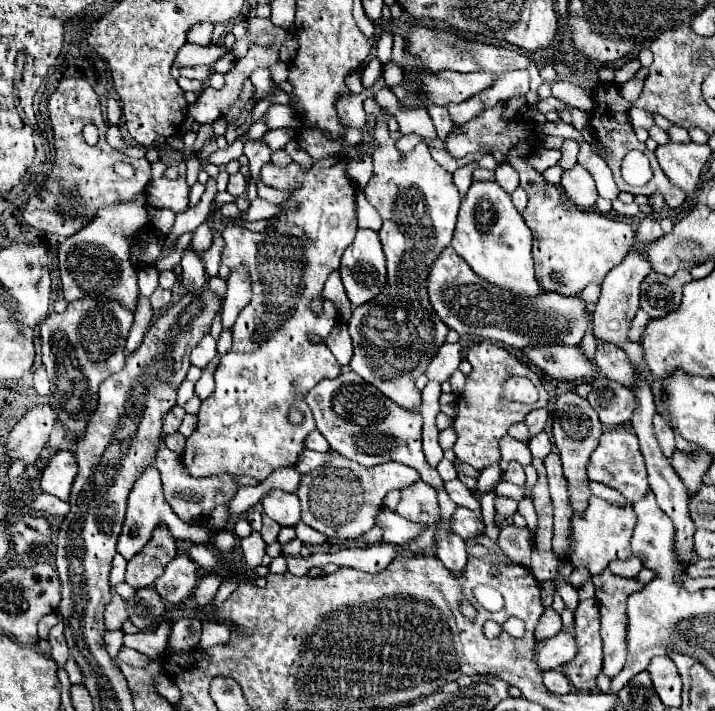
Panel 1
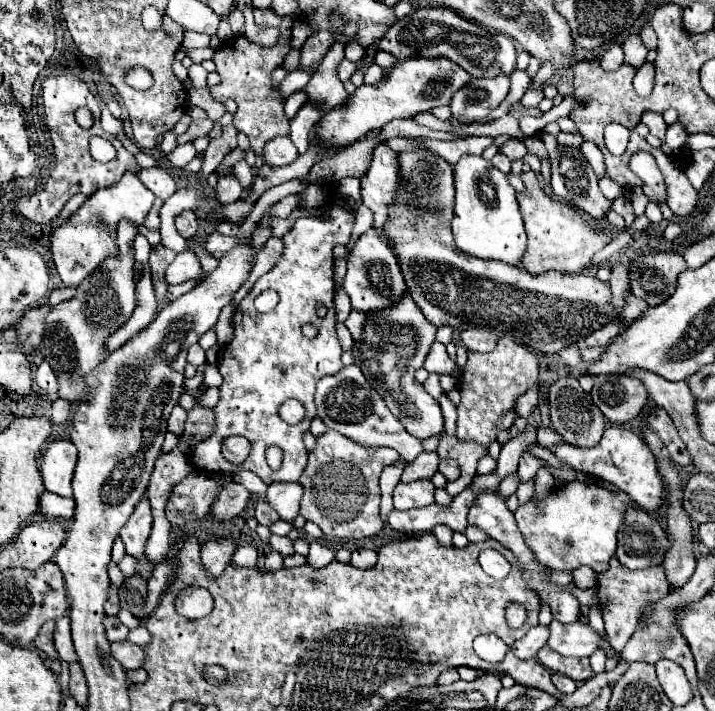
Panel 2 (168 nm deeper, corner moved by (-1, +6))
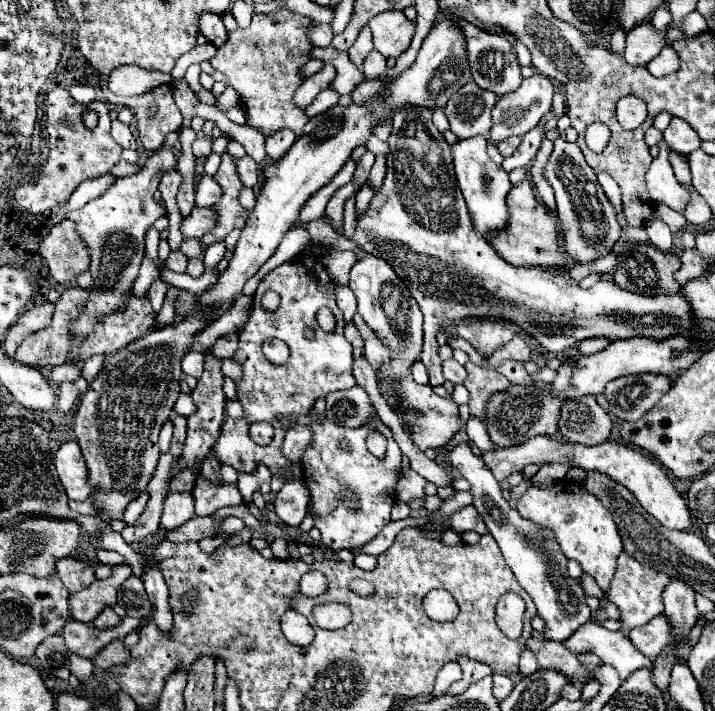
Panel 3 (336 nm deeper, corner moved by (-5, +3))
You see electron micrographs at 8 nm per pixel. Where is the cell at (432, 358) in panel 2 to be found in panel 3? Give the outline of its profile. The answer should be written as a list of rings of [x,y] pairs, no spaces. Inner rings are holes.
[[[451,358],[443,362],[443,376],[445,380],[451,380],[453,384],[463,384],[467,372],[465,372],[465,366],[461,366],[457,360]]]

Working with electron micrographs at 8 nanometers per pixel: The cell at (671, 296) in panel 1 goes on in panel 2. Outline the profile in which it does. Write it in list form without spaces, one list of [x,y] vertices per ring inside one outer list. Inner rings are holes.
[[[677,251],[635,255],[631,259],[631,293],[647,305],[661,305],[677,289],[677,275],[687,269]]]

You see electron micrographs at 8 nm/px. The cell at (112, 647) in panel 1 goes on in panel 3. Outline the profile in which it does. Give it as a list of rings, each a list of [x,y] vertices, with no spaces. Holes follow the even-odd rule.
[[[105,608],[95,620],[93,620],[93,624],[97,626],[97,628],[113,628],[113,626],[117,626],[119,624],[119,616],[111,610],[111,608]]]

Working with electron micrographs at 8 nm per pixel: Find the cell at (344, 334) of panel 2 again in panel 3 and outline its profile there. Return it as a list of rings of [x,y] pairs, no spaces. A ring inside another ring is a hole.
[[[347,322],[345,324],[345,338],[353,344],[353,348],[363,348],[363,338],[361,338],[361,334],[359,334],[359,330],[355,328],[355,324],[353,322]]]

